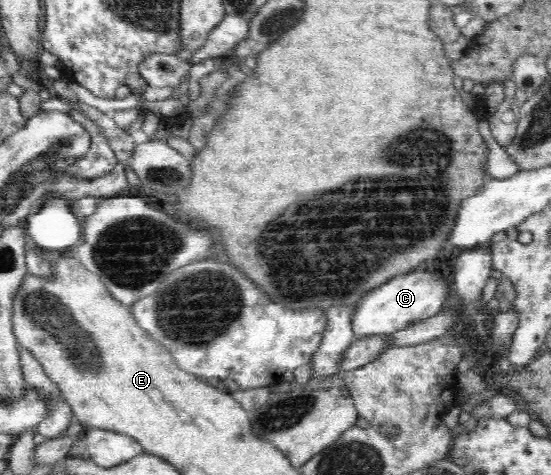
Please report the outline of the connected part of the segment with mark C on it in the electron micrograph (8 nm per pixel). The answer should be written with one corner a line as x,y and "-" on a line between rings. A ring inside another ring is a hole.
410,272
392,278
388,284
372,288
356,302
352,330
356,338
379,334
391,334
404,330
411,324
426,320
438,314
448,298
448,285
445,280
430,272

